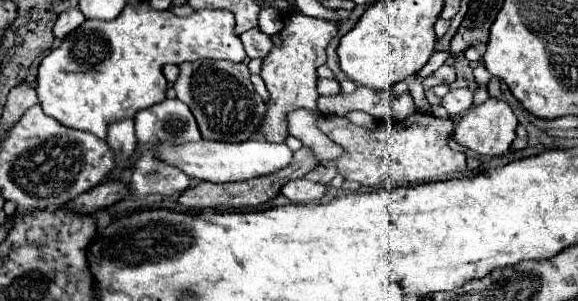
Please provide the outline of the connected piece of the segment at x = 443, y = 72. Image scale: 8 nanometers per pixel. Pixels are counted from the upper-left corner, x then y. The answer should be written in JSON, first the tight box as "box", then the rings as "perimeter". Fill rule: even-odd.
{"box":[423,65,455,89],"perimeter":[[[443,65],[443,67],[439,67],[433,75],[429,75],[429,77],[425,77],[423,79],[423,89],[433,89],[435,85],[449,85],[451,81],[455,81],[455,69],[453,67],[449,67],[449,65]]]}

